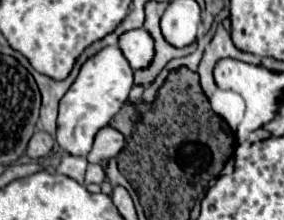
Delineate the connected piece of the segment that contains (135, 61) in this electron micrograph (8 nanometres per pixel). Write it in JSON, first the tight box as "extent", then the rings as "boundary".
{"extent":[119,29,155,69],"boundary":[[[133,29],[121,35],[119,47],[133,69],[147,69],[153,63],[155,41],[145,29]]]}

